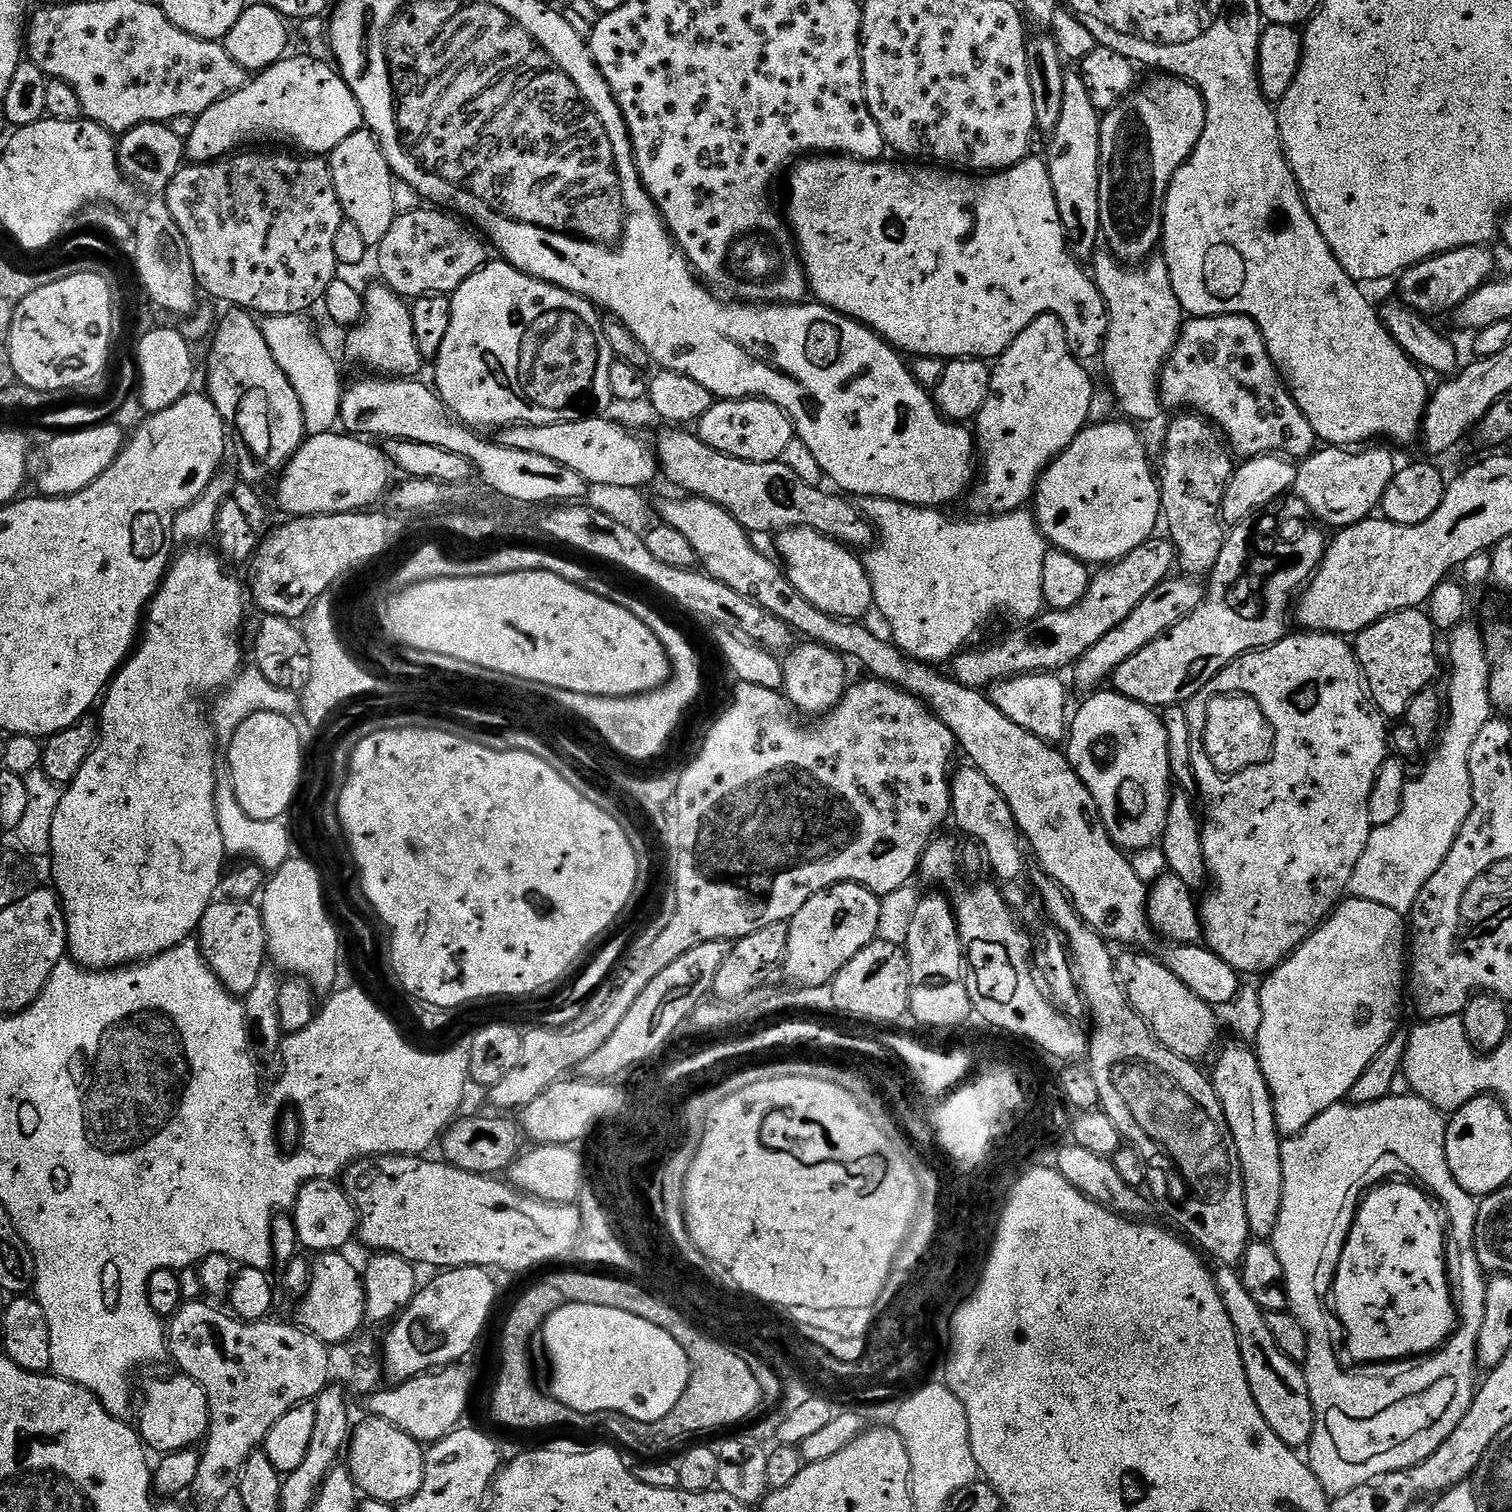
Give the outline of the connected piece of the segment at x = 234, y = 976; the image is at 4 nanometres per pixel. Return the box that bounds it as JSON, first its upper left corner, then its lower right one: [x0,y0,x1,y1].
[198,898,268,998]

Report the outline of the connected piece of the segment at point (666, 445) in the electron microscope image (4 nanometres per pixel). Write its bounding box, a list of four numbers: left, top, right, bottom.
[654,426,873,550]

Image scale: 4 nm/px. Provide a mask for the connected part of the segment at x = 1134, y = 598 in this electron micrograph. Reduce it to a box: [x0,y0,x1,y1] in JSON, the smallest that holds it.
[951,539,1178,690]

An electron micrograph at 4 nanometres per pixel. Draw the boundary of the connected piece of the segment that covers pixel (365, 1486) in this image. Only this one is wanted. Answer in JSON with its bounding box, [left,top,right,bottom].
[346,1419,425,1506]

